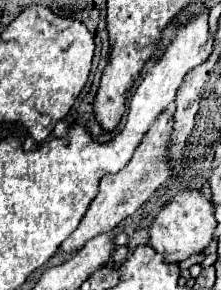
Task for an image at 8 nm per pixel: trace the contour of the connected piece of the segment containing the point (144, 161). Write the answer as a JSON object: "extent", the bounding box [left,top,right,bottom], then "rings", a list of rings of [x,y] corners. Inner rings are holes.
{"extent":[62,108,172,252],"rings":[[[172,108],[164,110],[164,114],[156,120],[156,126],[152,126],[152,130],[142,138],[142,142],[136,148],[136,154],[134,154],[132,162],[126,166],[126,170],[120,170],[120,174],[104,176],[100,180],[100,192],[92,200],[92,206],[88,208],[84,220],[70,234],[70,238],[66,238],[62,242],[64,252],[78,252],[94,236],[98,236],[102,232],[110,232],[112,228],[116,228],[124,218],[132,216],[154,194],[154,190],[164,180],[168,180],[168,176],[172,172],[168,158],[166,158],[166,146],[168,146],[170,134],[172,134]]]}

